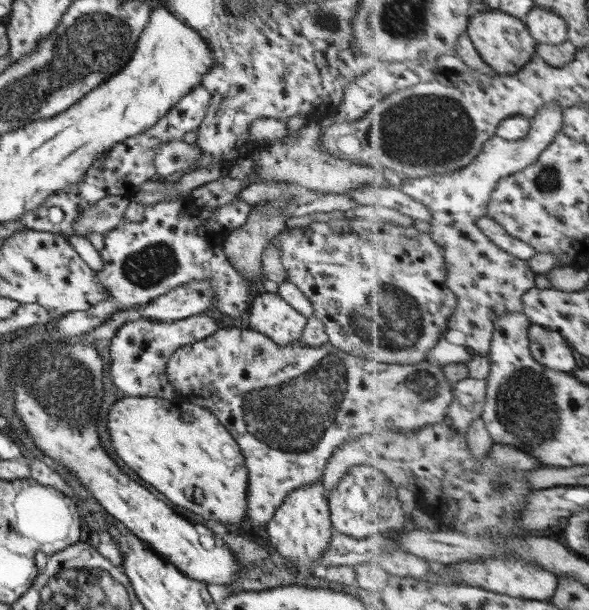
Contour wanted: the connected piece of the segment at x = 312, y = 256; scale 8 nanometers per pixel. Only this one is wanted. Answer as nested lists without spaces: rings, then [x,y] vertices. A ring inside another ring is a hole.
[[[367,212],[352,213],[343,220],[312,222],[306,227],[289,228],[287,233],[280,235],[281,232],[283,229],[274,237],[278,238],[279,260],[286,272],[286,280],[294,284],[311,303],[313,316],[321,321],[328,343],[336,350],[351,356],[367,356],[363,340],[369,344],[383,344],[391,350],[415,346],[415,363],[419,363],[428,358],[430,350],[445,336],[448,323],[458,308],[458,296],[448,285],[444,248],[435,242],[431,232],[419,232],[413,226],[404,228],[392,216]],[[397,286],[413,298],[403,294]],[[417,302],[421,304],[423,314],[417,312]]]

